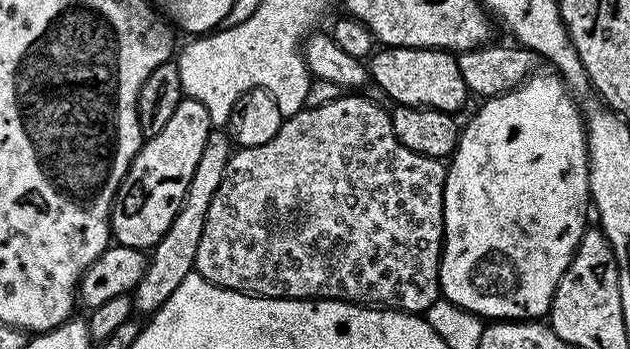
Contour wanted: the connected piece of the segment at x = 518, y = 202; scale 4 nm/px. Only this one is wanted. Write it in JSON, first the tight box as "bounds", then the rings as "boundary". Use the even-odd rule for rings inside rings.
{"bounds":[440,73,589,320],"boundary":[[[533,73],[510,92],[487,99],[468,127],[461,129],[460,142],[446,166],[440,293],[483,320],[543,319],[552,309],[554,292],[589,225],[588,132],[584,115],[559,73],[540,73]]]}

